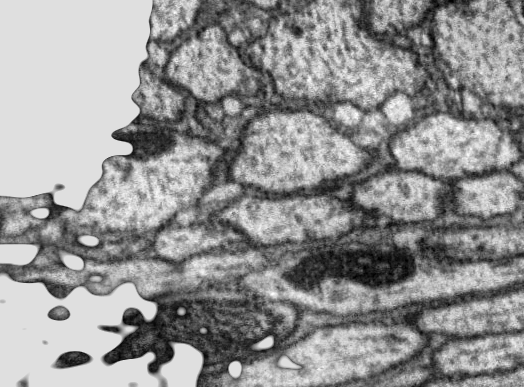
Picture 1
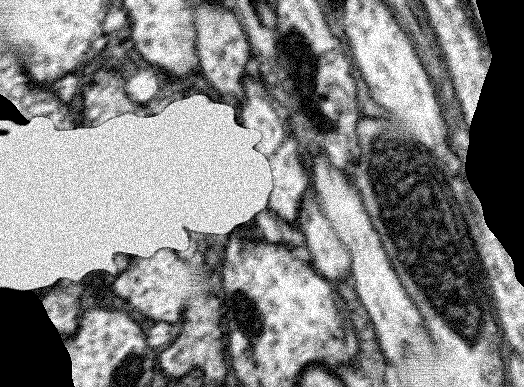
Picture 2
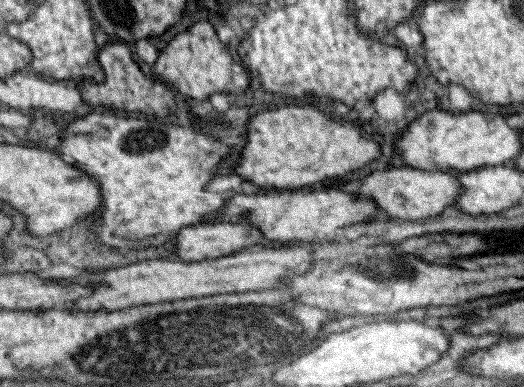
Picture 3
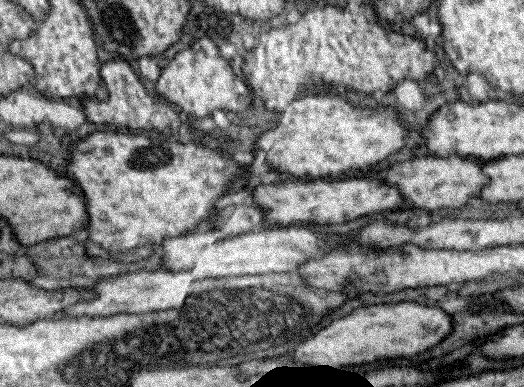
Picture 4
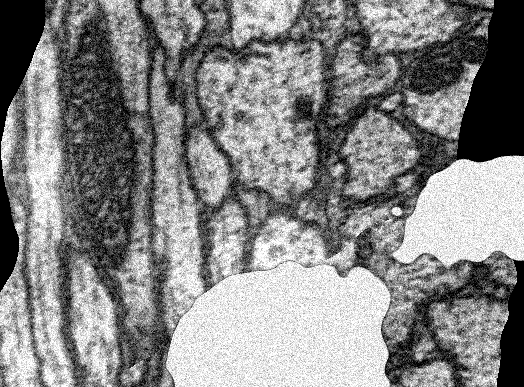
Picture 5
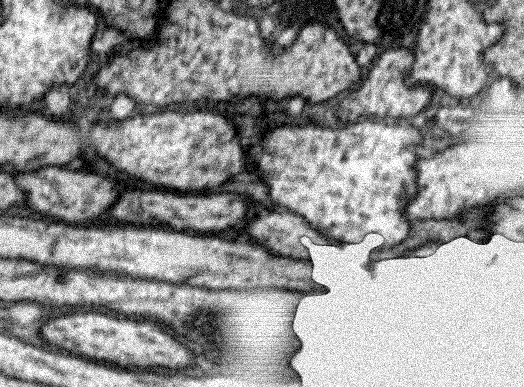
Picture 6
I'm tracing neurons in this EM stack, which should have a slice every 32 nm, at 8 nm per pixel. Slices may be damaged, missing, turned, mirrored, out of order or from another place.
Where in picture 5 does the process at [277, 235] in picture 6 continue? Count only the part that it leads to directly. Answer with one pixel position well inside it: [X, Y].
[210, 173]

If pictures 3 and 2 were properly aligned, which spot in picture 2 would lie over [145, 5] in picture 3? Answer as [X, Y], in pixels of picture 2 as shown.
[115, 348]

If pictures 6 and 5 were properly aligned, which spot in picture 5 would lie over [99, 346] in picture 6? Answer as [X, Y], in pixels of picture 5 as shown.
[88, 356]

